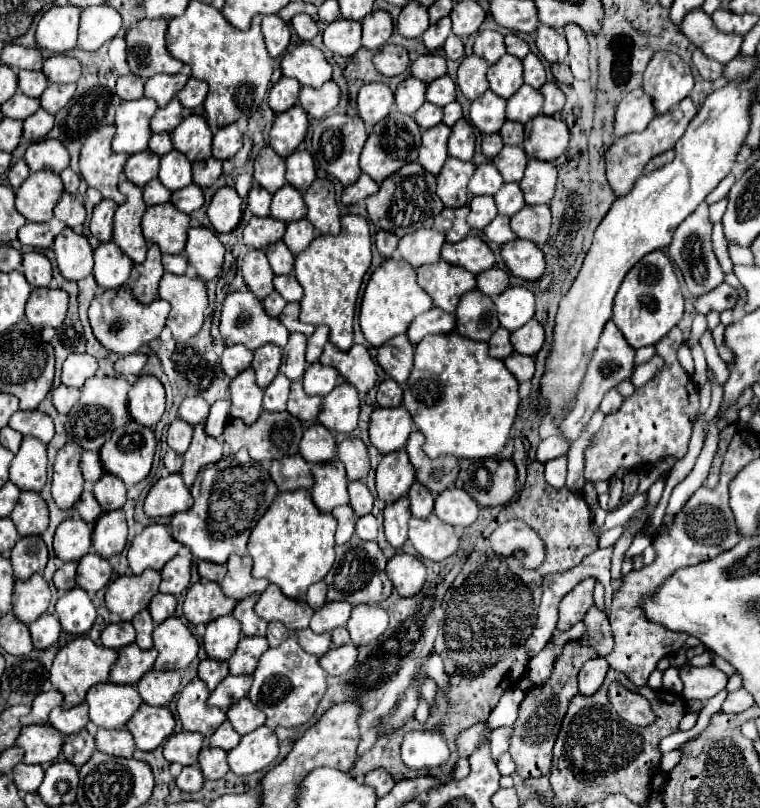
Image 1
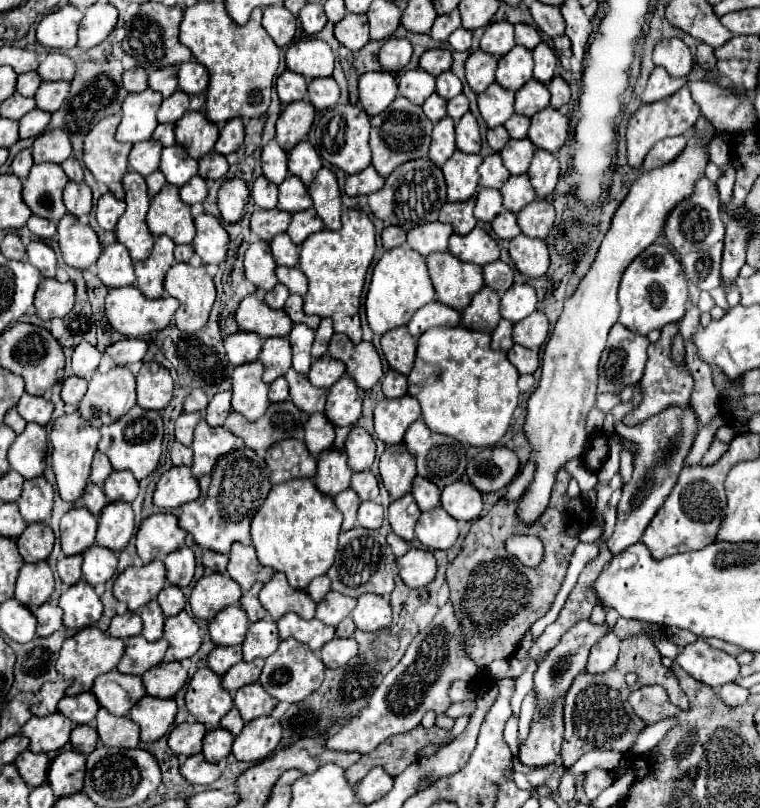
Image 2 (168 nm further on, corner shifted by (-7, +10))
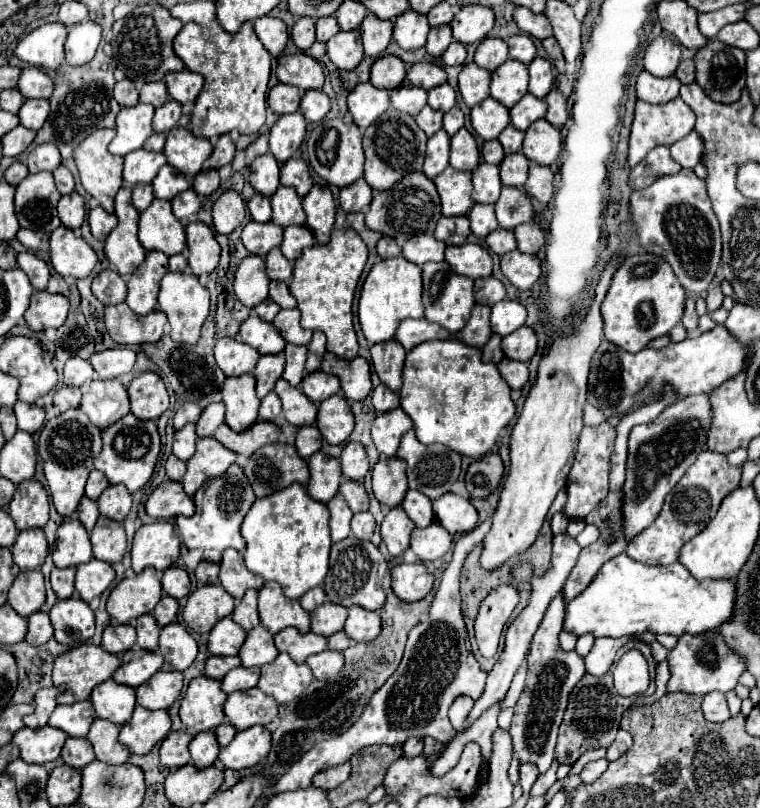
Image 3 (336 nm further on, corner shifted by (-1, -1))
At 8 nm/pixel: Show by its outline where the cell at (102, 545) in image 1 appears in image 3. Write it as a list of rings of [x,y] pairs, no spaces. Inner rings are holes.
[[[98,517],[98,523],[90,533],[90,541],[94,557],[110,565],[118,563],[126,553],[126,533],[122,523],[116,523],[108,517]]]

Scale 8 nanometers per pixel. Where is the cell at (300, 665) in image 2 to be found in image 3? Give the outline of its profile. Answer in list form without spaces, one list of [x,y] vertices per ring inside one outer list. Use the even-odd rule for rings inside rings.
[[[280,653],[272,663],[262,665],[258,687],[262,693],[274,697],[280,705],[294,701],[312,681],[312,669],[294,663],[288,653]]]

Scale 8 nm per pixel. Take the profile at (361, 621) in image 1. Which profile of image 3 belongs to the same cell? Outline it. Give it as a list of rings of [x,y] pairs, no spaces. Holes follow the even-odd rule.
[[[352,605],[348,609],[348,619],[346,619],[344,631],[354,641],[372,641],[382,631],[380,615],[376,611],[368,611],[358,605]]]

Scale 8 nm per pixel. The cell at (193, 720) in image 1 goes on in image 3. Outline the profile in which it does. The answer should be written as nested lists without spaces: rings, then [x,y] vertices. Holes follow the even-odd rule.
[[[200,675],[190,681],[186,695],[180,703],[180,719],[192,731],[212,731],[224,721],[226,693],[220,689],[220,681]]]

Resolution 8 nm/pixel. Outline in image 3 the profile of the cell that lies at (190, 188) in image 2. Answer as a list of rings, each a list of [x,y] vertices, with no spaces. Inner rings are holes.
[[[186,189],[184,193],[180,193],[180,197],[172,199],[172,211],[178,219],[186,219],[186,217],[198,213],[200,207],[202,207],[200,197],[196,195],[194,189]]]

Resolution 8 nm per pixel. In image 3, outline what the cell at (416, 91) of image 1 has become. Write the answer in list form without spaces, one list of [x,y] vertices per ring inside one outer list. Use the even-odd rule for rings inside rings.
[[[408,79],[390,91],[392,107],[402,113],[408,113],[408,115],[418,115],[420,109],[426,105],[426,99],[428,99],[428,93],[416,85],[412,85]]]

